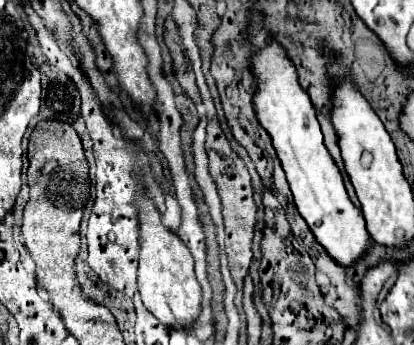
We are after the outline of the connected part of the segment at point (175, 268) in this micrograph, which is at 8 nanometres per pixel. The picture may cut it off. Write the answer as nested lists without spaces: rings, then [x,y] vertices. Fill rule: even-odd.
[[[142,193],[140,203],[140,267],[138,267],[138,289],[144,307],[154,313],[154,317],[168,329],[178,325],[180,329],[190,329],[202,311],[202,289],[194,277],[194,259],[184,247],[182,239],[174,235],[160,221],[160,213],[154,203]]]

